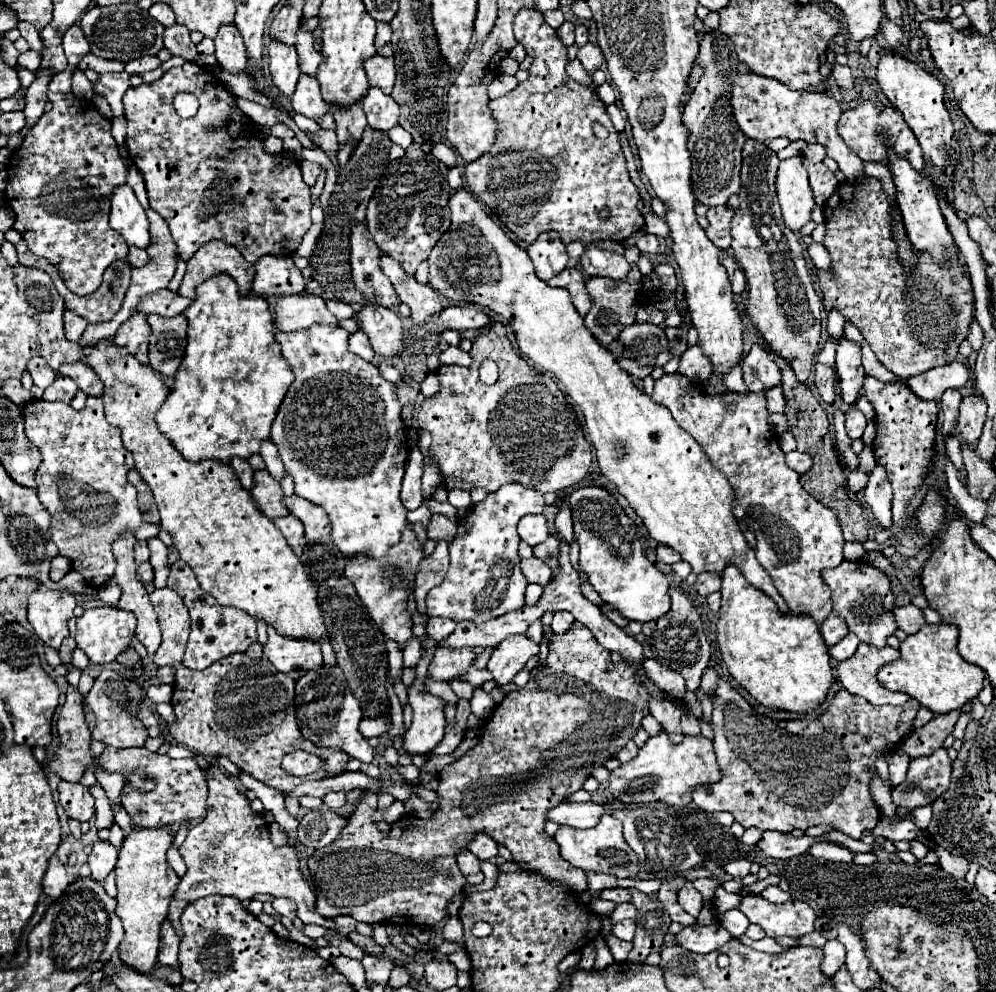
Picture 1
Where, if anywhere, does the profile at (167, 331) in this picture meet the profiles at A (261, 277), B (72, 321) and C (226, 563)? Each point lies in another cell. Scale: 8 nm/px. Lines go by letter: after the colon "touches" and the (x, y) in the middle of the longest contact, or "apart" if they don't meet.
A: apart
B: apart
C: touches (155, 369)

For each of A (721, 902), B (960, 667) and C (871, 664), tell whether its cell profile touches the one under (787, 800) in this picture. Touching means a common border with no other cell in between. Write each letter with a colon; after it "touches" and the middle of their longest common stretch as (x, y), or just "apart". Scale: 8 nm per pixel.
A: apart
B: touches (916, 700)
C: touches (872, 703)

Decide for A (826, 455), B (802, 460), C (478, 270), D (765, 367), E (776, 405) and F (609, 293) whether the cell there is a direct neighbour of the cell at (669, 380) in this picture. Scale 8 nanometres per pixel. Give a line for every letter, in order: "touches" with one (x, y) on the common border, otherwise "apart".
A: touches (824, 504)
B: touches (790, 466)
C: touches (703, 449)
D: touches (756, 392)
E: touches (766, 403)
F: apart

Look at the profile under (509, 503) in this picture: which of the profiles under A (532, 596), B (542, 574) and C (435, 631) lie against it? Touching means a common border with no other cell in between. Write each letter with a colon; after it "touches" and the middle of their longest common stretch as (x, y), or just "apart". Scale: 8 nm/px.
A: touches (524, 593)
B: touches (523, 573)
C: touches (444, 616)

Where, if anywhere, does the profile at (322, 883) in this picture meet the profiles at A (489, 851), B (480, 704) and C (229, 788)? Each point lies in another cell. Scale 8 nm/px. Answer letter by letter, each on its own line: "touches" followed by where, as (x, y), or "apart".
A: touches (487, 835)
B: touches (490, 713)
C: touches (317, 912)

